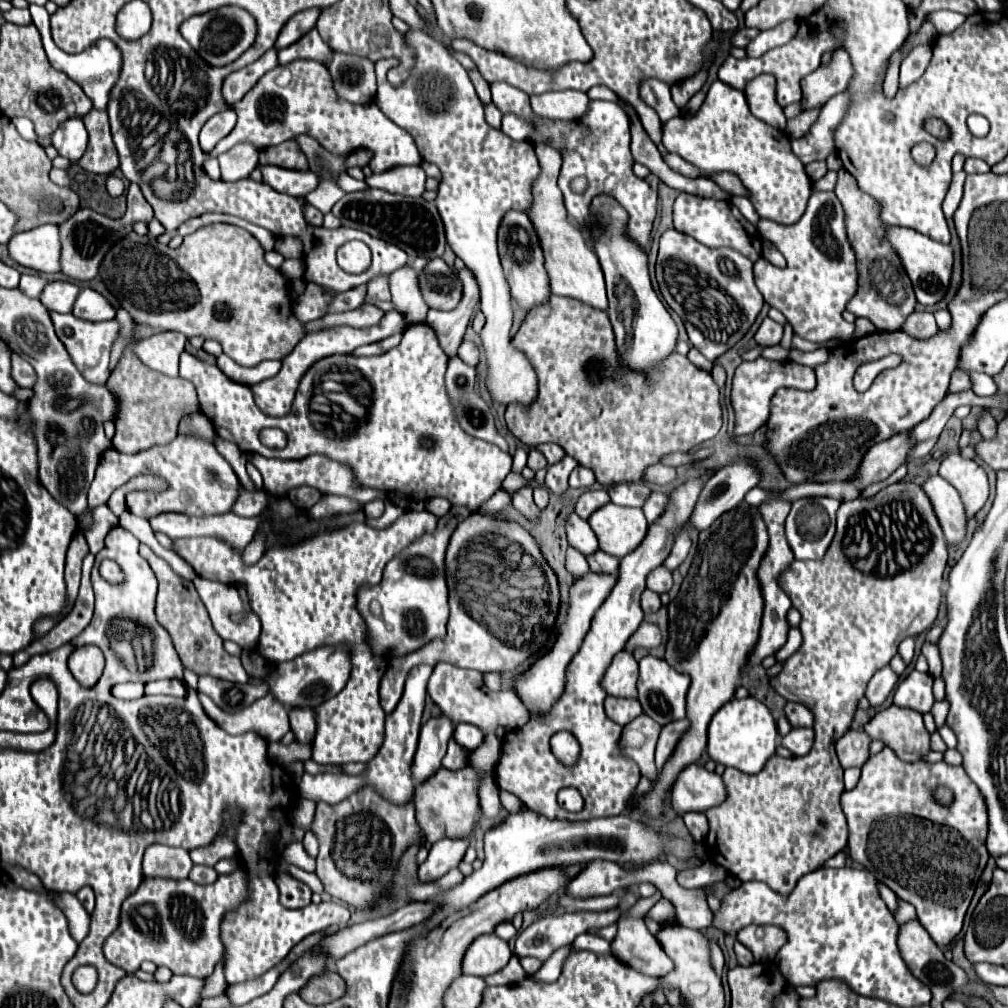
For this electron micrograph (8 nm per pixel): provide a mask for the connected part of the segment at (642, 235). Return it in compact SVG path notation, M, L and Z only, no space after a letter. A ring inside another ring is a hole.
M493 82L491 84L493 104L503 114L517 114L533 124L533 144L549 144L563 156L563 166L559 174L559 188L565 198L565 208L569 218L573 218L581 226L589 226L591 218L591 200L599 194L607 194L615 198L627 212L629 220L625 226L625 234L641 246L641 250L649 252L651 248L651 228L657 214L657 192L649 188L649 184L633 174L633 156L629 150L629 118L621 104L615 102L603 102L603 100L591 100L587 112L581 118L575 120L551 120L535 114L529 106L529 96L523 90L517 90L515 86L509 86L505 82ZM575 176L585 176L589 182L589 188L583 194L577 194L569 188L569 182Z

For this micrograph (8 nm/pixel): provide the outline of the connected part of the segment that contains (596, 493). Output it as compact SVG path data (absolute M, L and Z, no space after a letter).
M605 488L589 490L589 492L579 496L579 500L575 504L575 514L579 514L583 520L587 520L597 508L601 508L607 502L609 502L609 494L607 494Z

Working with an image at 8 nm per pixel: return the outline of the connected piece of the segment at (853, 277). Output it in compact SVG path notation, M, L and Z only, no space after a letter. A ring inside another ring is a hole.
M813 192L807 204L805 214L801 220L793 226L783 226L773 220L759 220L757 230L761 236L777 246L777 250L785 256L787 268L777 268L766 260L766 265L762 261L754 263L753 272L755 284L759 292L763 294L765 302L785 314L789 324L793 326L793 332L801 336L803 340L809 342L825 342L831 338L841 338L841 340L851 340L855 324L845 322L841 312L843 306L853 298L857 292L857 266L855 266L855 252L847 240L847 230L845 230L845 212L841 202L837 200L835 192Z

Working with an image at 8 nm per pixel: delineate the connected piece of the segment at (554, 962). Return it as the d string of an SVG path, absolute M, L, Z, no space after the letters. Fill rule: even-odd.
M571 945L555 951L533 977L543 982L554 982L557 980L562 972L563 963L570 953L569 949L572 949Z

